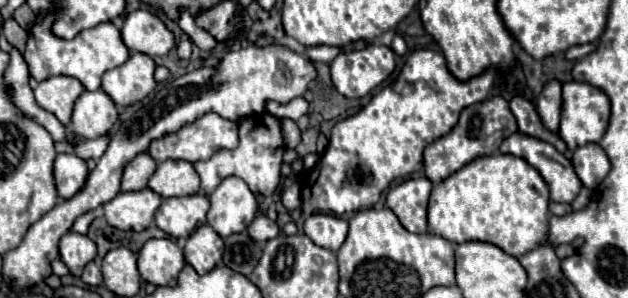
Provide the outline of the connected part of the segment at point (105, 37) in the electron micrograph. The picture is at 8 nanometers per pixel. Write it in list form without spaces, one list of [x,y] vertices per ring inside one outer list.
[[[46,16],[38,24],[34,24],[28,34],[28,42],[26,42],[26,50],[24,50],[24,58],[28,62],[30,76],[36,78],[38,82],[64,74],[64,76],[72,76],[72,78],[80,80],[86,90],[98,90],[102,74],[118,68],[130,56],[130,50],[124,46],[124,42],[120,42],[120,30],[112,22],[88,28],[72,40],[56,38],[50,32],[50,24],[52,24],[52,16]]]

